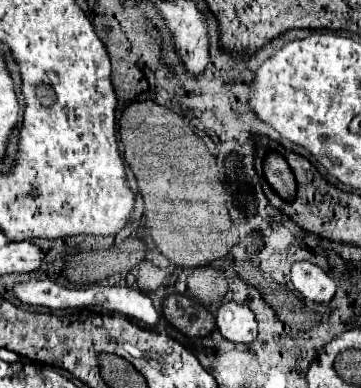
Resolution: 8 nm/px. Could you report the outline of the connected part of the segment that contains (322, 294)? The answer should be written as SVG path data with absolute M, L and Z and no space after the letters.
M308 261L294 263L292 283L304 299L314 303L328 303L336 293L336 283L318 265Z

